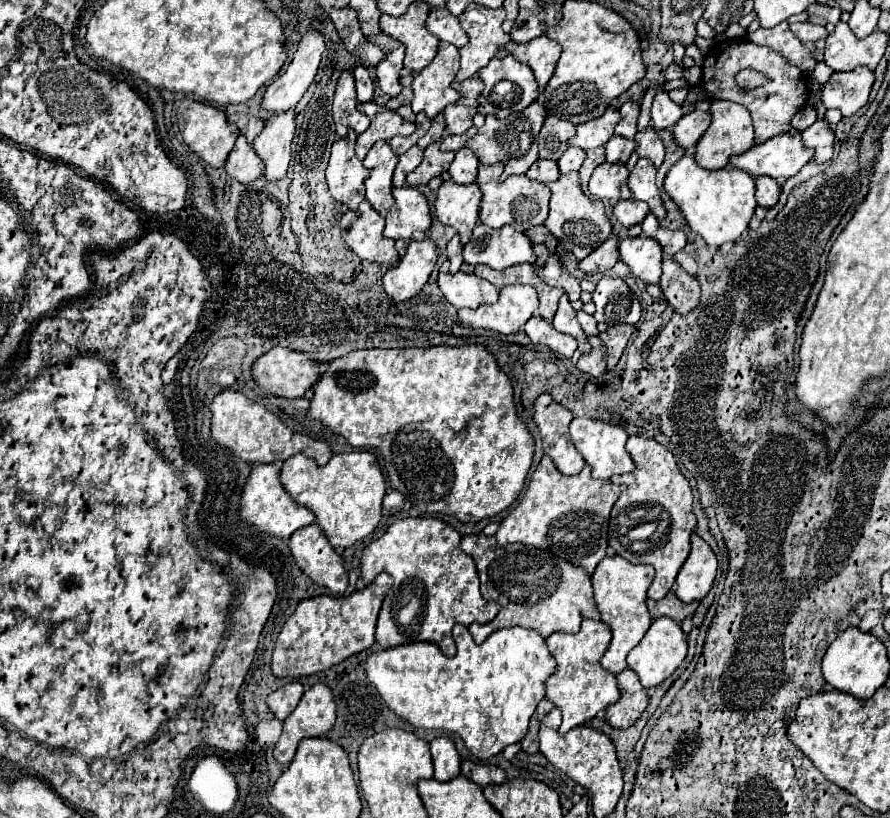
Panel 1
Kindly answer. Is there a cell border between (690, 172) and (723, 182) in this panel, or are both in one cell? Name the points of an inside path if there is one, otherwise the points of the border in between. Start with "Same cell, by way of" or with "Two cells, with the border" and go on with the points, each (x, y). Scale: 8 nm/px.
Same cell, by way of (694, 184)

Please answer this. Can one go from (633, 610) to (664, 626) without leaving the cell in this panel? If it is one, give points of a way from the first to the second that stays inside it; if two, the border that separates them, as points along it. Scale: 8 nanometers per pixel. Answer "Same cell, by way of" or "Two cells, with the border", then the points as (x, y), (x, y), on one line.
Two cells, with the border (628, 668), (626, 658), (629, 651), (641, 642), (641, 639), (643, 639), (647, 629), (649, 629), (654, 620)

